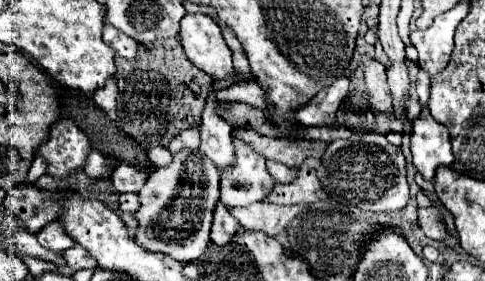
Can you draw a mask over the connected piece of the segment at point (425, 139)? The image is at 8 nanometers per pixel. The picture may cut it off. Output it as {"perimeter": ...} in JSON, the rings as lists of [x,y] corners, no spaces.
{"perimeter":[[[420,106],[420,116],[412,122],[410,150],[414,166],[426,180],[434,178],[438,166],[450,166],[454,160],[448,128],[436,122],[426,106]]]}

